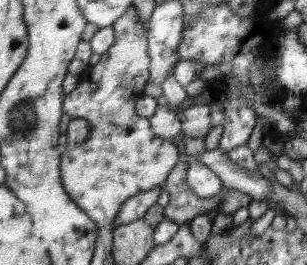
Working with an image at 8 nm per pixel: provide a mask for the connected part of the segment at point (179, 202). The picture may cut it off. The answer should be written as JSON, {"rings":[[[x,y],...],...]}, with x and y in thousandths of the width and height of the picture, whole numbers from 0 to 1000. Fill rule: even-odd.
{"rings":[[[583,608],[541,668],[534,717],[550,728],[550,770],[534,796],[534,823],[564,830],[583,849],[619,838],[638,815],[668,808],[674,792],[710,792],[730,743],[726,721],[691,747],[658,751],[625,732],[606,660],[616,619]]]}

